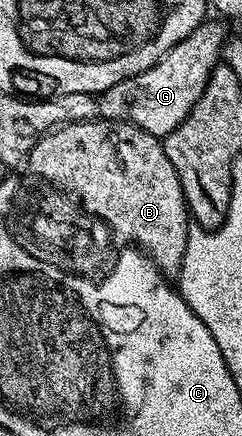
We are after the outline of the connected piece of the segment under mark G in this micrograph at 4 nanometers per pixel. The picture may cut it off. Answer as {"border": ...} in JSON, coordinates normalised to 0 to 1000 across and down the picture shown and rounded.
{"border":[[[872,50],[831,55],[781,83],[752,87],[752,96],[719,103],[665,138],[636,142],[636,151],[409,213],[409,264],[438,275],[550,284],[665,317],[694,312],[777,268],[851,206],[868,170],[913,144],[930,94],[917,57]]]}

